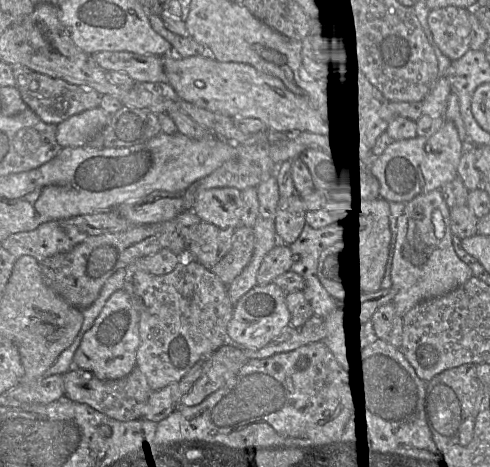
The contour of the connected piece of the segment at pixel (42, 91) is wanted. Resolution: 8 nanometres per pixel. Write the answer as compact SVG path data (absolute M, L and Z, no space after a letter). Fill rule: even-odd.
M20 64L12 65L12 67L23 101L46 123L59 125L71 116L99 108L102 95L93 88L70 84L62 79L35 72Z

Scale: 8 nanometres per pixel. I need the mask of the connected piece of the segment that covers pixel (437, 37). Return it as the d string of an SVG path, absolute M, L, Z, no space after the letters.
M455 6L438 8L429 13L428 21L434 40L450 60L462 57L470 48L468 33L472 13Z

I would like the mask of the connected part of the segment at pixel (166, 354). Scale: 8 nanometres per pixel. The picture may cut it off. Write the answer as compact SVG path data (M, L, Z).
M181 258L179 263L171 272L163 275L153 275L145 271L140 266L140 259L131 262L124 269L125 277L123 289L129 294L131 302L139 315L140 344L136 351L136 367L144 374L152 391L163 388L171 383L178 382L198 360L208 357L227 341L227 324L232 317L234 304L228 296L227 284L225 284L210 269L206 268L196 260L184 258Z

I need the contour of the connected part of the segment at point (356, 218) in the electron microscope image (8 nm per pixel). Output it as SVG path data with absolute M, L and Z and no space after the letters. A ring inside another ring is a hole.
M376 199L362 202L349 210L339 222L338 218L328 216L323 211L307 211L305 226L313 229L334 230L334 242L339 245L360 267L369 292L392 287L392 261L395 253L397 229L391 215L390 202Z

